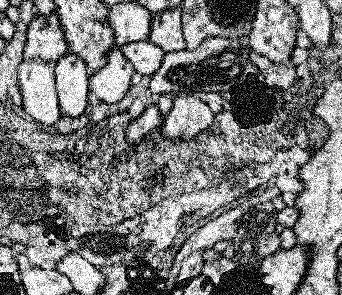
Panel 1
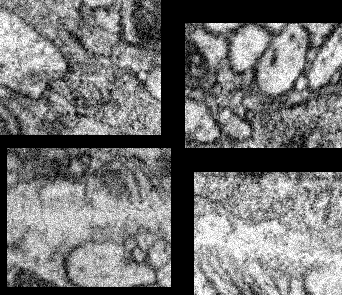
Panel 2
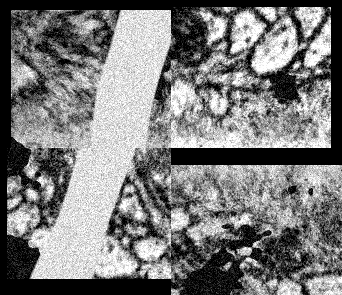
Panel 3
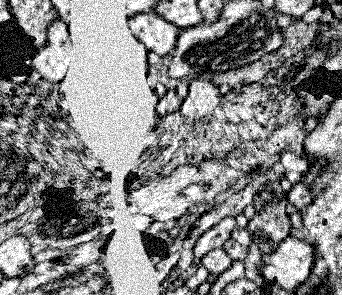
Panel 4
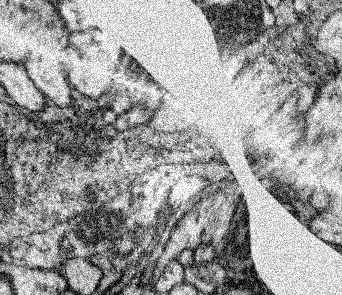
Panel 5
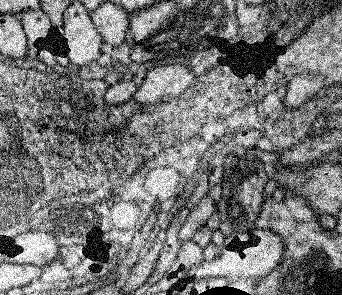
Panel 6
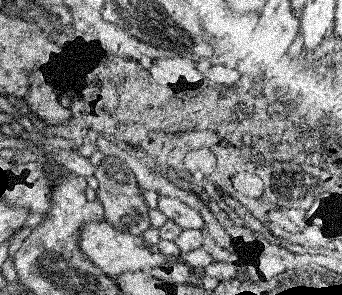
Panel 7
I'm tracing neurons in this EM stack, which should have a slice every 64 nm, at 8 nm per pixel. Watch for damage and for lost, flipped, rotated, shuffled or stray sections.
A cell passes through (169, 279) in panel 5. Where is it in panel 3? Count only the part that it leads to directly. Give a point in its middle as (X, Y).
(128, 207)

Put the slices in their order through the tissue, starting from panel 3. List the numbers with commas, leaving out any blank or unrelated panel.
3, 2, 6, 7, 4, 1, 5

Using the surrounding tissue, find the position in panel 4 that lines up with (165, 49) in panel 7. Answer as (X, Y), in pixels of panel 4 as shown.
(207, 70)

